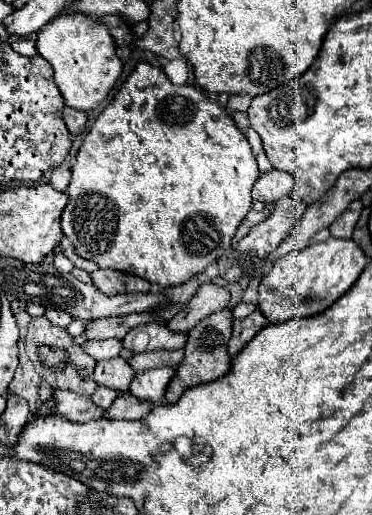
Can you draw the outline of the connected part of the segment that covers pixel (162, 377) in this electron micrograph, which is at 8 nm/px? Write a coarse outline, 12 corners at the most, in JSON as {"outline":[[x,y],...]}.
{"outline":[[172,367],[136,373],[130,393],[138,399],[160,403]]}

